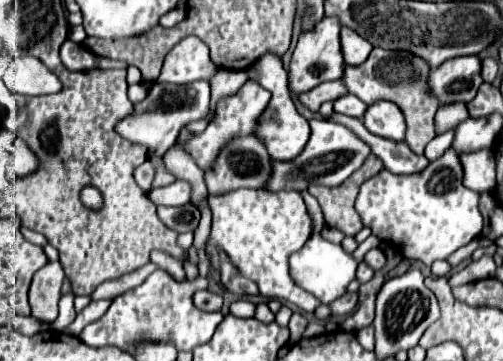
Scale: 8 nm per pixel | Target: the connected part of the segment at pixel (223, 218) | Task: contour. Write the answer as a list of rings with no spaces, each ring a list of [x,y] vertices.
[[[236,189],[224,195],[210,197],[212,233],[204,251],[210,255],[212,269],[220,273],[220,253],[226,253],[240,275],[254,281],[260,295],[268,299],[290,301],[306,313],[314,313],[320,301],[298,287],[290,277],[288,259],[302,249],[312,235],[312,219],[298,191],[266,191],[266,189]]]

